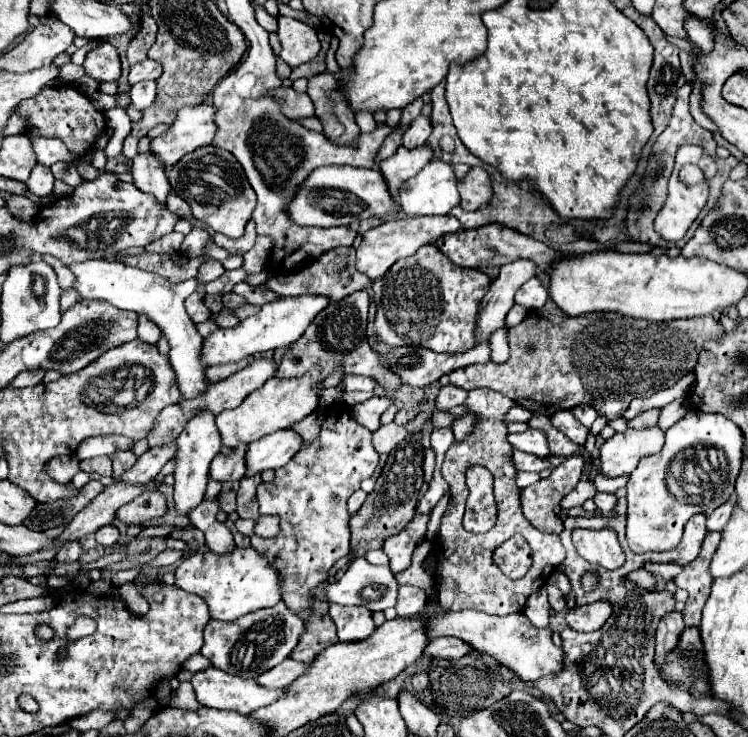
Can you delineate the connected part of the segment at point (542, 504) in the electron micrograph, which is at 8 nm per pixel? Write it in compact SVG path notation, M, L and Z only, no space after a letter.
M581 454L565 458L549 478L539 480L521 490L521 508L525 518L541 532L561 534L563 520L555 514L555 508L579 482L583 468Z

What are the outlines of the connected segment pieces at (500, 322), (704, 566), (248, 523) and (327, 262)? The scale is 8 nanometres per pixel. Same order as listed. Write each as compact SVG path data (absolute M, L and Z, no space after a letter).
M515 260L501 266L501 272L495 282L491 282L489 292L485 294L479 308L477 322L477 342L487 340L497 328L505 326L505 314L515 304L515 292L537 272L537 266L529 260Z
M709 532L703 540L701 554L691 564L683 566L683 572L673 580L677 588L683 588L689 592L689 598L683 610L683 620L687 626L699 626L701 622L701 610L709 598L709 590L713 584L713 576L709 574L709 562L717 552L719 542L721 542L721 532Z
M345 404L331 406L327 412L327 420L321 426L321 434L309 444L301 448L299 454L291 458L289 464L283 468L275 470L275 480L273 482L261 482L257 486L257 502L259 502L259 514L277 514L281 518L281 532L275 538L259 538L253 532L253 520L237 520L235 526L241 534L247 534L251 538L251 546L261 552L279 572L283 580L283 602L299 614L303 620L313 614L309 610L311 600L313 600L313 590L327 580L329 568L343 556L349 554L349 518L351 514L347 512L347 498L359 490L361 480L371 478L379 462L379 454L375 452L371 444L371 432L357 424L351 416L351 408Z
M337 246L325 254L321 254L315 262L295 270L295 272L285 272L285 274L279 274L279 276L271 276L267 282L261 284L261 288L269 288L273 292L277 292L279 296L283 294L323 294L323 296L329 296L333 300L339 300L339 298L345 298L357 290L363 290L369 286L369 280L365 280L365 274L357 272L357 254L355 254L355 248L353 246Z

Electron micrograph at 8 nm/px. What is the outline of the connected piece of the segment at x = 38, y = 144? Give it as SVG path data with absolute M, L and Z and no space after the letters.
M31 138L31 144L33 144L33 150L37 154L37 160L39 164L45 164L45 166L53 166L55 162L63 160L63 162L75 162L75 160L91 160L91 154L83 156L83 158L77 158L73 156L65 144L57 138Z

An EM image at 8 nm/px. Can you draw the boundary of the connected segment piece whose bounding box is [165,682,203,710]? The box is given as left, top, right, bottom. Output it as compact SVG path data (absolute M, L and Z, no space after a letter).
M181 682L181 686L171 694L171 698L167 700L165 706L169 706L169 708L187 708L187 710L199 710L199 708L203 708L197 702L195 694L193 694L191 682Z

